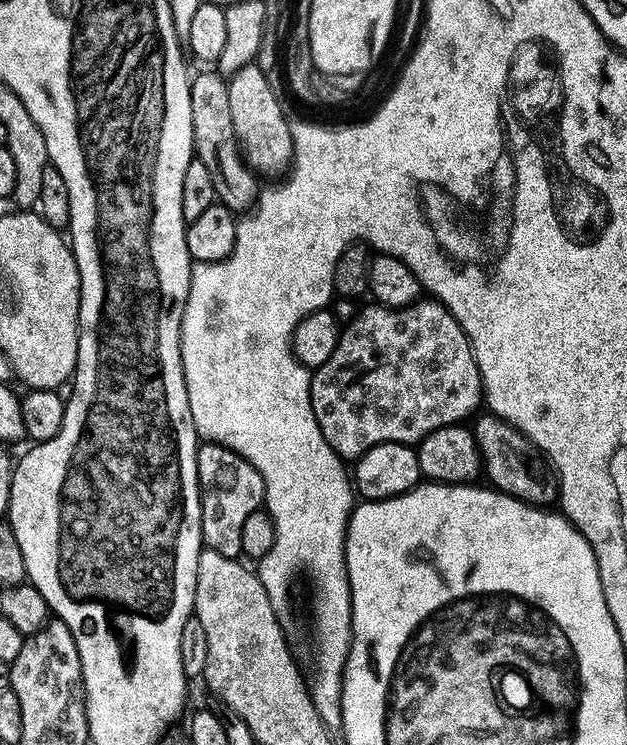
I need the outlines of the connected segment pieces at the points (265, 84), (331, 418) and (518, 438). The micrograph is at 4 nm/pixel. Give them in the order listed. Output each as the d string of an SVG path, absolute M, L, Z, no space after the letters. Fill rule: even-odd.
M259 63L247 64L242 70L227 77L230 90L230 118L234 122L236 141L244 153L244 161L253 172L264 176L287 173L292 163L292 130L284 117L284 108L268 81L268 76L259 68Z
M421 298L405 308L387 308L375 302L369 303L369 305L369 308L362 309L349 324L343 325L338 338L338 346L334 346L334 354L330 354L330 358L326 358L326 362L322 362L322 366L311 373L310 402L314 410L314 418L318 418L322 438L326 438L328 445L345 462L359 460L361 456L365 456L369 450L379 444L419 445L420 441L434 430L467 421L467 416L471 417L477 411L475 408L481 407L484 398L484 387L478 370L478 362L472 353L472 343L468 341L462 326L458 326L454 314L450 314L450 310L445 304L441 304L435 298Z
M483 415L475 417L474 435L480 450L483 475L488 475L487 483L497 492L505 492L507 496L525 500L528 504L555 505L558 500L558 480L544 453L528 439L526 433L519 432L516 425L509 424L500 416Z

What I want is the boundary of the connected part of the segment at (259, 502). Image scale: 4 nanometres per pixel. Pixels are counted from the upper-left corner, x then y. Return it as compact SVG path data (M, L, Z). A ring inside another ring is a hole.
M201 443L196 450L196 461L200 483L200 538L203 547L209 552L217 552L235 560L242 553L242 526L246 523L246 518L264 508L264 479L246 458L221 444Z

